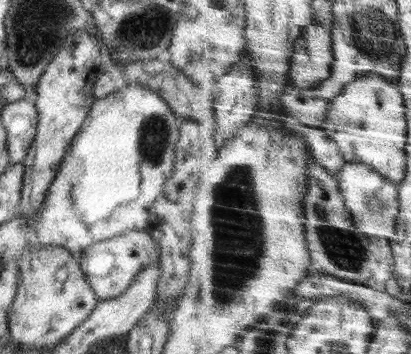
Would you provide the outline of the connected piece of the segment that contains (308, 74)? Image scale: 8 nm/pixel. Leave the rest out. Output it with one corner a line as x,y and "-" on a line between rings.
319,23
303,29
291,64
291,83
294,87
314,89
333,76
335,51
333,30

